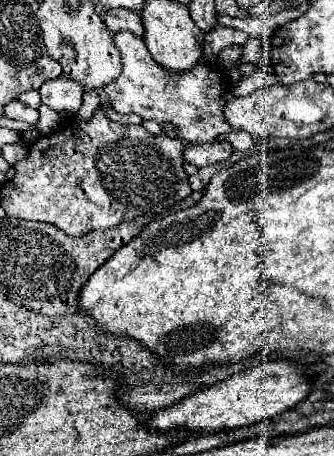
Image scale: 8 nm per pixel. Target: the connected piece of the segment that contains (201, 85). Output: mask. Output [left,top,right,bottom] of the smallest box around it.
[104,31,232,143]

